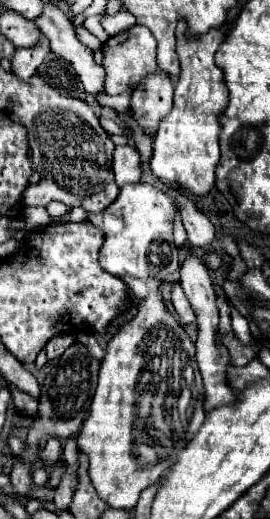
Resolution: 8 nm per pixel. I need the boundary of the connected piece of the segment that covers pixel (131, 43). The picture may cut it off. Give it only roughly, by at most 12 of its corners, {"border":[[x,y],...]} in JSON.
{"border":[[143,25],[103,45],[105,93],[135,91],[157,73],[155,37]]}

